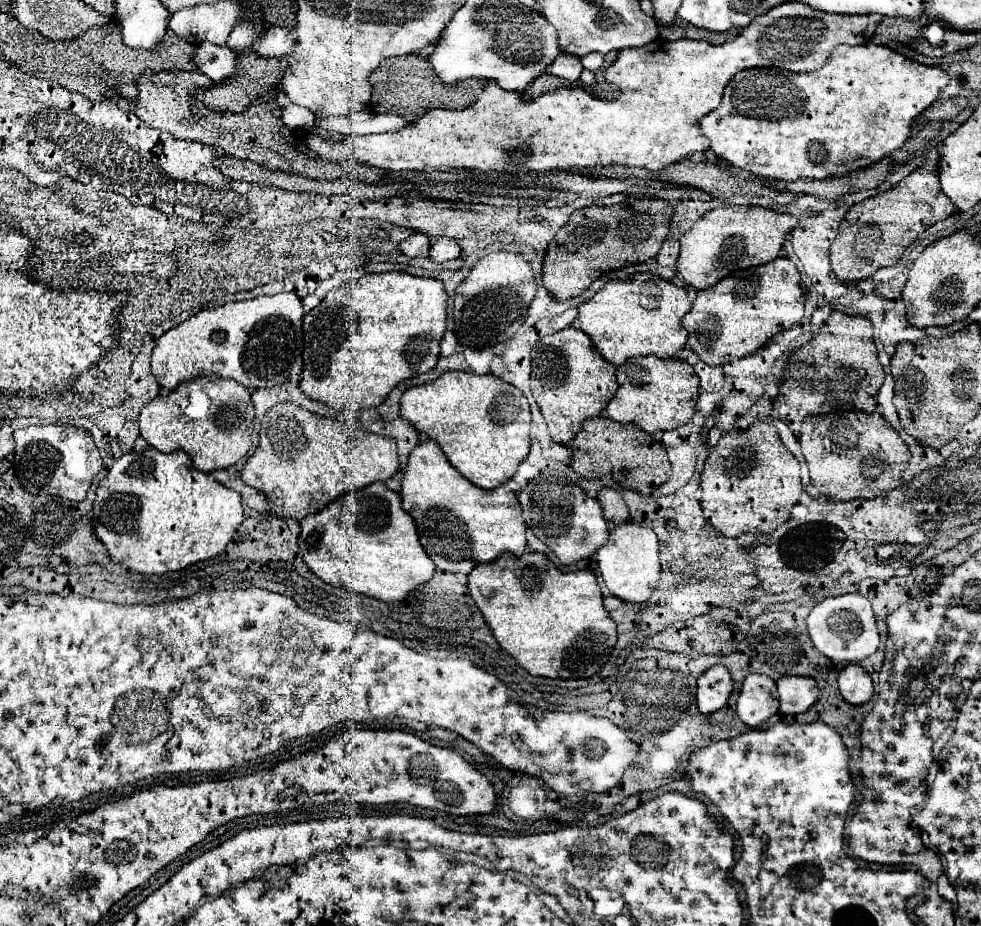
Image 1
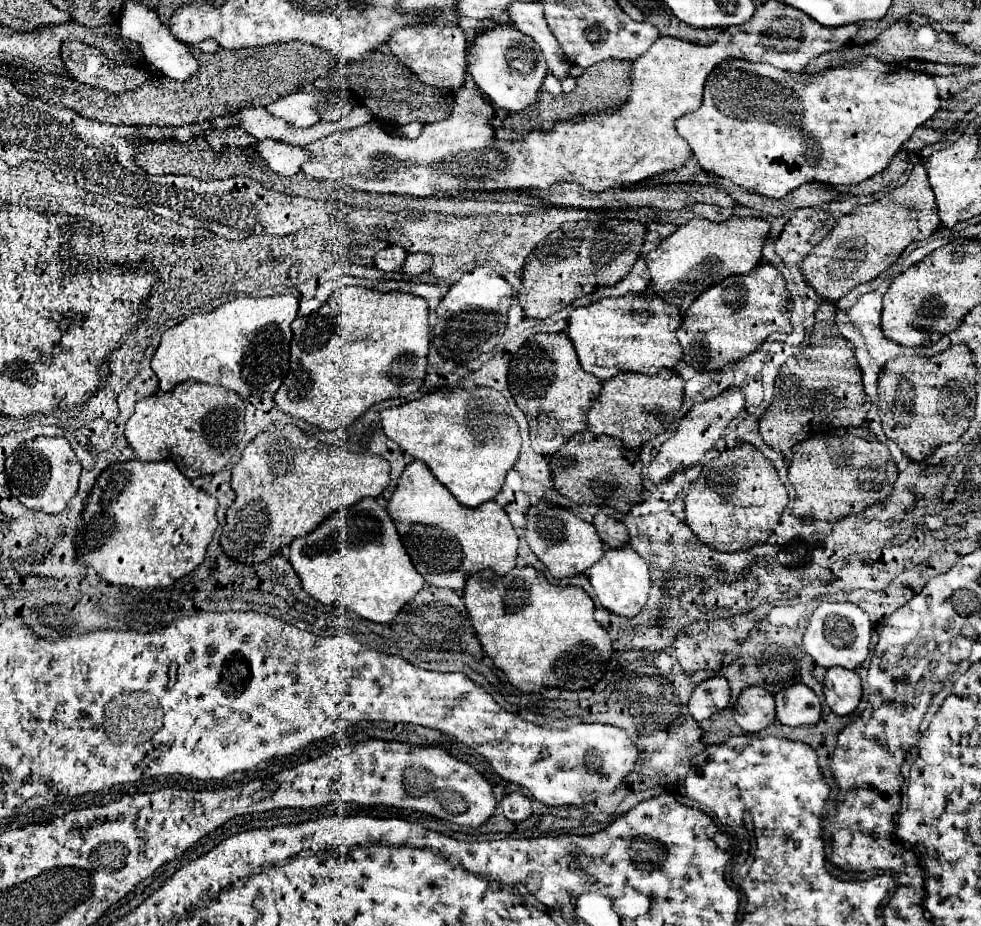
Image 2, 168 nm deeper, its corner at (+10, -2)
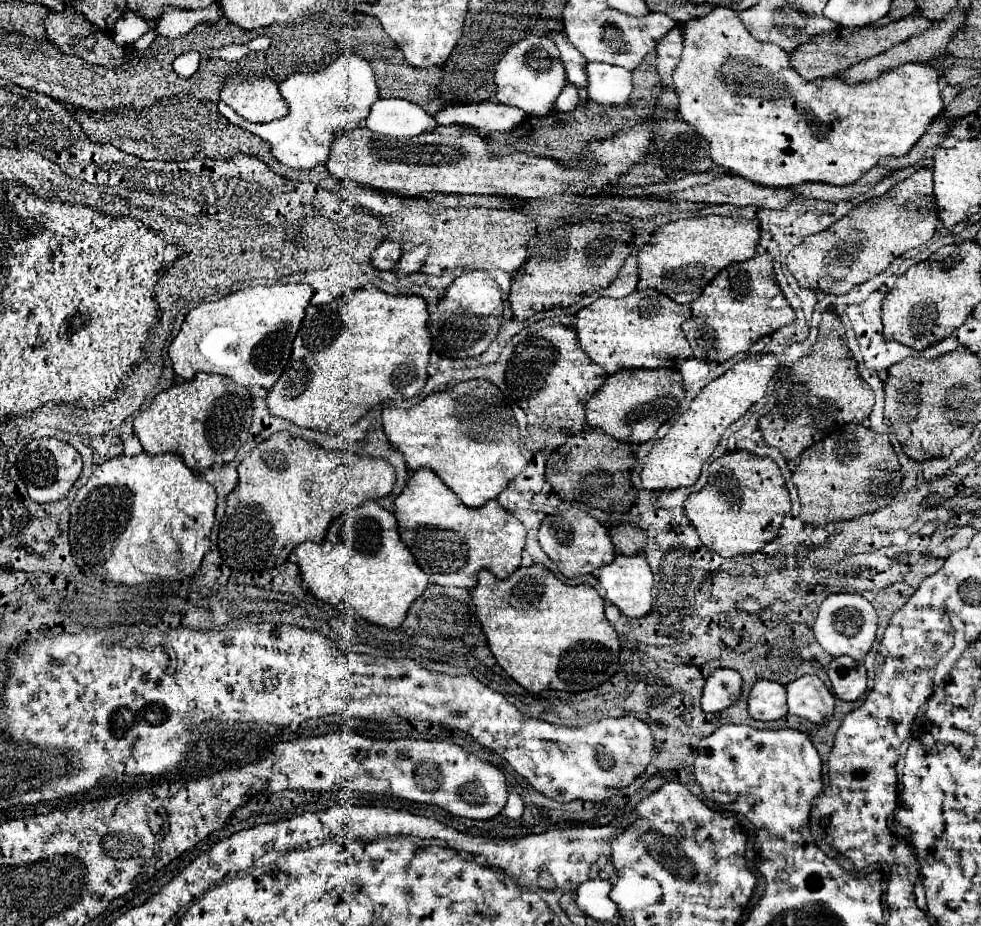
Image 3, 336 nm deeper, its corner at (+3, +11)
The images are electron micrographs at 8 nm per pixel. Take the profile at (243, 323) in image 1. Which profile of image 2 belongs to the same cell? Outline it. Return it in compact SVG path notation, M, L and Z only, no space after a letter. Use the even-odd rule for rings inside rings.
M295 296L273 298L237 298L211 312L193 314L169 328L155 350L151 368L159 378L159 388L171 390L185 380L219 384L235 390L243 398L253 394L271 394L289 372L291 322L297 316L299 302ZM271 378L271 380L269 380Z

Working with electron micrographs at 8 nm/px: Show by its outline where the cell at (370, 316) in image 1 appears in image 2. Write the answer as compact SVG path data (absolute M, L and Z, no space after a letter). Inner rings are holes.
M345 286L333 292L319 310L309 316L299 316L291 324L291 370L275 394L277 408L299 420L315 424L321 430L337 430L347 428L357 416L381 400L409 396L419 390L427 374L431 334L427 314L427 300L407 292L379 292L363 286Z

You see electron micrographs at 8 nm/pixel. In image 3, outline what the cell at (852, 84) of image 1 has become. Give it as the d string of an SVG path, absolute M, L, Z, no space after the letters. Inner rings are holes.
M714 7L708 15L690 19L680 25L680 31L682 31L682 39L684 39L684 51L682 51L682 59L680 59L678 67L674 69L674 89L678 91L678 111L680 111L682 119L690 127L694 127L698 135L702 135L704 139L710 141L710 147L712 147L710 155L716 165L726 167L732 173L736 173L752 183L764 185L764 187L796 187L806 181L814 181L814 183L820 181L820 183L830 183L830 185L850 185L850 183L858 181L868 169L872 169L882 157L906 155L914 147L914 143L928 131L930 123L944 109L944 103L940 97L940 87L938 87L938 75L930 65L924 65L924 63L908 63L908 65L904 63L892 71L886 71L874 83L860 83L860 87L848 87L846 83L840 83L840 79L836 79L836 77L824 77L824 79L814 79L814 81L800 79L800 75L796 75L796 71L792 71L792 67L788 63L788 53L784 49L780 49L778 45L756 41L742 25L738 13L728 7Z

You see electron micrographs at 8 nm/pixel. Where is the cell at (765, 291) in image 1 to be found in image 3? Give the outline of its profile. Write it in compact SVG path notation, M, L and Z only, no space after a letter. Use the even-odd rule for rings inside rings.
M768 253L724 267L704 289L704 293L690 303L692 319L682 325L682 331L692 347L692 355L702 361L724 363L736 353L748 351L760 337L772 335L796 319L796 313L784 299L772 271Z

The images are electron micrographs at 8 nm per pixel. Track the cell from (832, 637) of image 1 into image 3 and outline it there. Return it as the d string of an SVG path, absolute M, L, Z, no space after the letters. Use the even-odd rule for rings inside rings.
M836 593L830 595L818 611L818 619L814 623L814 635L816 641L834 657L840 655L848 655L856 661L862 661L866 657L866 653L870 651L874 639L876 639L876 611L874 607L862 597L862 595L854 595L854 593Z

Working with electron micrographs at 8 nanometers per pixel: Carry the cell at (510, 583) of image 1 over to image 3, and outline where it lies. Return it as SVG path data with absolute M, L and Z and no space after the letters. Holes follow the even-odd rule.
M544 565L520 567L508 579L500 581L490 571L478 573L478 585L472 589L476 615L486 635L488 647L496 657L496 663L526 691L540 693L544 689L580 693L598 687L598 677L618 671L620 641L614 627L604 617L604 601L590 585L564 585ZM604 665L604 669L602 669ZM612 665L614 669L606 669Z

